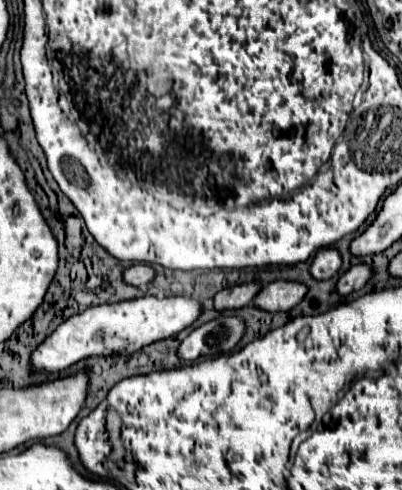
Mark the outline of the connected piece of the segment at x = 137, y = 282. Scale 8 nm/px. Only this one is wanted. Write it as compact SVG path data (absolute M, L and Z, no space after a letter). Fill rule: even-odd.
M136 263L136 265L130 265L130 267L124 269L122 279L124 279L124 283L128 283L128 285L142 287L142 285L148 285L148 283L154 279L154 271L152 271L150 265Z

